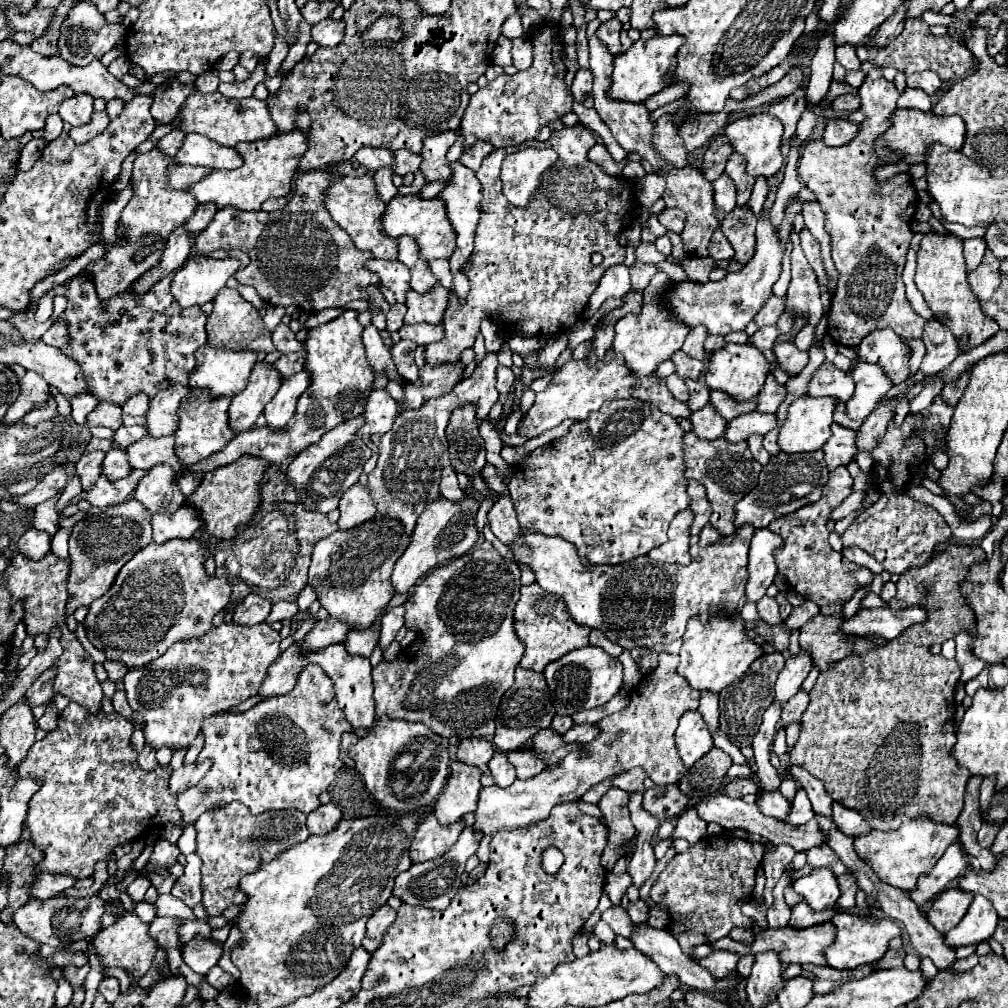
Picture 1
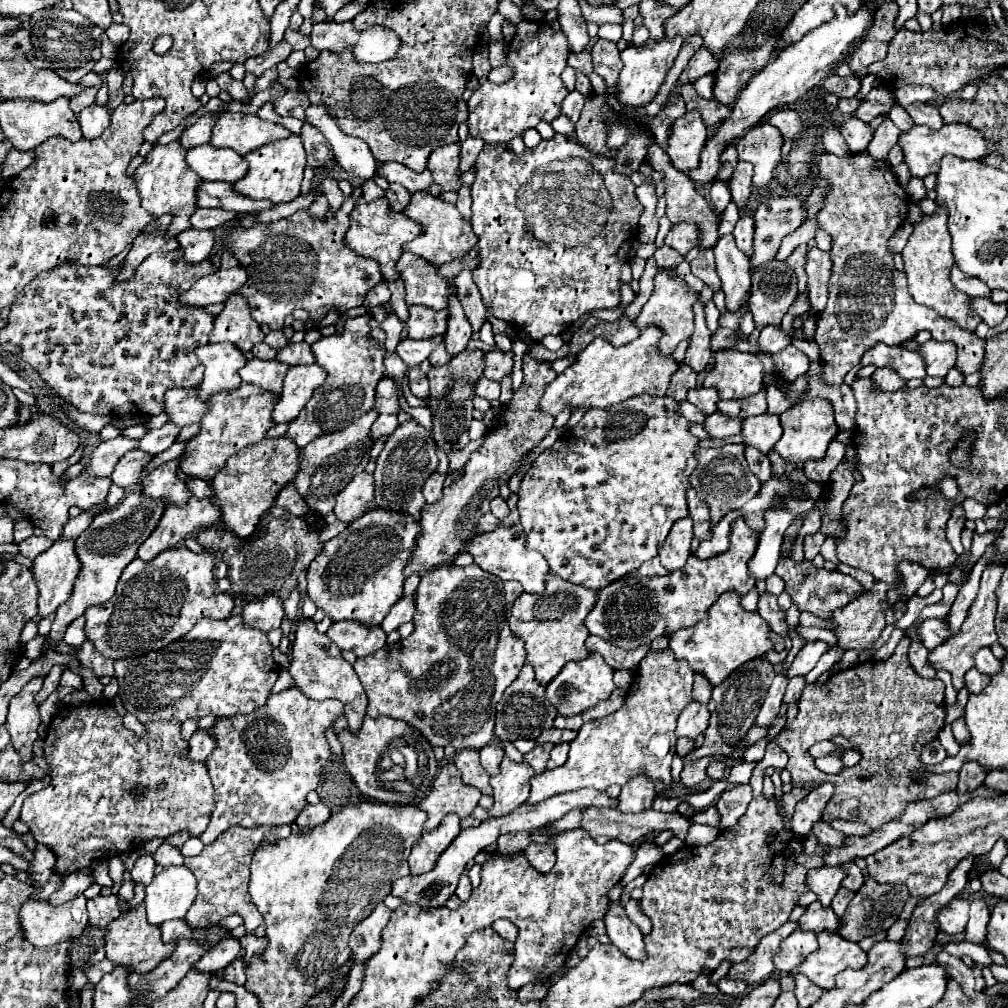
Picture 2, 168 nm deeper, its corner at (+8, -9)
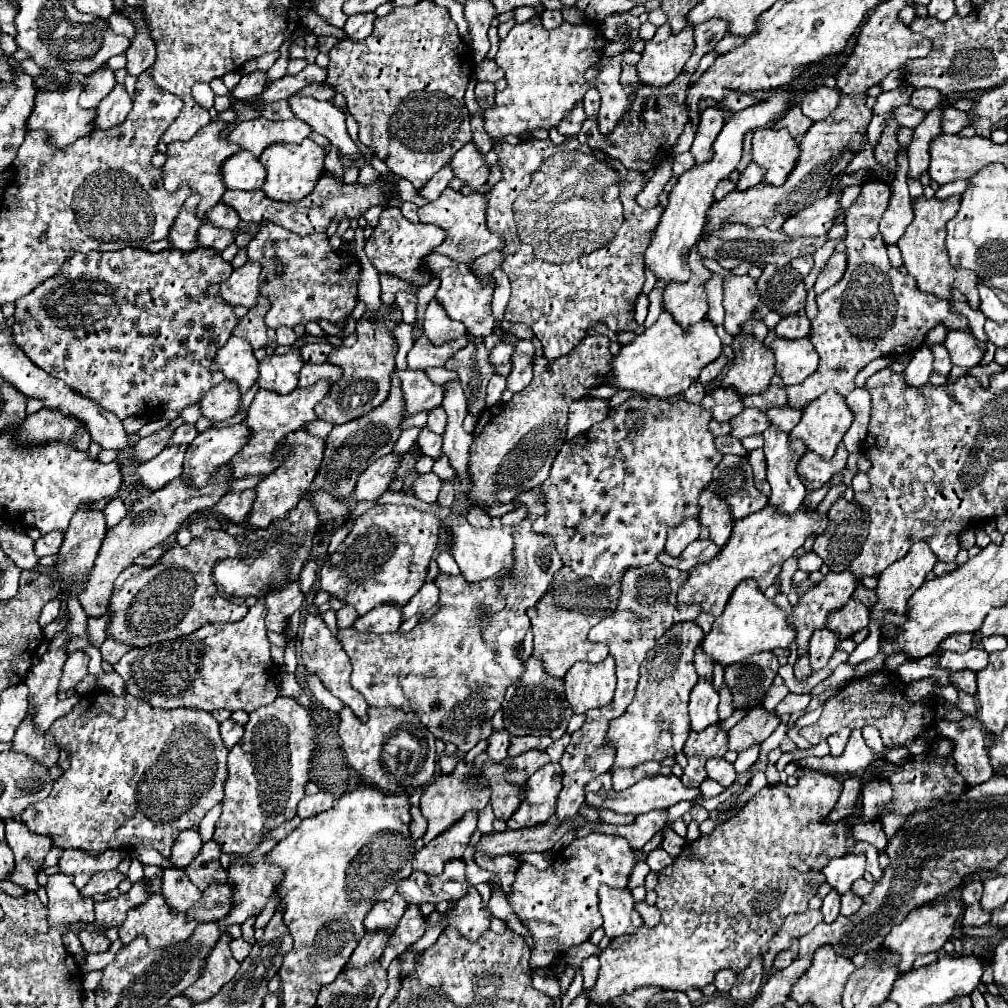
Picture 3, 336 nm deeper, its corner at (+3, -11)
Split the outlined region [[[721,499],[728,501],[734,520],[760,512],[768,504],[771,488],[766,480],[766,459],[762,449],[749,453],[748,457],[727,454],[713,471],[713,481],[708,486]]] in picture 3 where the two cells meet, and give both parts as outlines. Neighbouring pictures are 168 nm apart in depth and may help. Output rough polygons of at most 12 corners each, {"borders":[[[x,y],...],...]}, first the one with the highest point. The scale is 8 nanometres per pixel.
{"borders":[[[762,449],[748,456],[755,488],[770,497],[766,480],[766,459]],[[724,455],[708,490],[728,501],[734,520],[760,512],[748,457]]]}

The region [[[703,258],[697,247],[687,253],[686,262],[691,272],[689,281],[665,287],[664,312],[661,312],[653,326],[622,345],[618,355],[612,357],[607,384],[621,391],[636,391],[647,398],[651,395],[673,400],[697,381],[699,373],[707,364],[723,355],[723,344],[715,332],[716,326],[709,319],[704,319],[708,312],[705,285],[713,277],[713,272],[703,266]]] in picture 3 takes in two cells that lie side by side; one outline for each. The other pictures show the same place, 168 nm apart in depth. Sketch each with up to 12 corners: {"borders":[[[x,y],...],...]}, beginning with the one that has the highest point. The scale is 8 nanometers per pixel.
{"borders":[[[694,247],[689,281],[668,284],[664,311],[684,329],[708,312],[705,285],[713,272]],[[661,312],[612,357],[606,383],[670,400],[723,355],[709,319]]]}

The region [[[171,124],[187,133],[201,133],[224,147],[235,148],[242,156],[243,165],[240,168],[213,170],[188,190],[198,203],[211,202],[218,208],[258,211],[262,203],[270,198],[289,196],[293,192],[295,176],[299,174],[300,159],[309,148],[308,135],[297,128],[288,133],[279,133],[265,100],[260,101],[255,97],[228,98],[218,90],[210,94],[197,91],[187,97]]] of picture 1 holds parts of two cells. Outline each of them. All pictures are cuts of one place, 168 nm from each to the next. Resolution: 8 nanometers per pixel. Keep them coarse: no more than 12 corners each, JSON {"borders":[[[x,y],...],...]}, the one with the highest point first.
{"borders":[[[197,91],[171,124],[232,148],[279,132],[265,100]],[[308,135],[235,145],[243,165],[213,170],[198,203],[258,211],[293,192]]]}

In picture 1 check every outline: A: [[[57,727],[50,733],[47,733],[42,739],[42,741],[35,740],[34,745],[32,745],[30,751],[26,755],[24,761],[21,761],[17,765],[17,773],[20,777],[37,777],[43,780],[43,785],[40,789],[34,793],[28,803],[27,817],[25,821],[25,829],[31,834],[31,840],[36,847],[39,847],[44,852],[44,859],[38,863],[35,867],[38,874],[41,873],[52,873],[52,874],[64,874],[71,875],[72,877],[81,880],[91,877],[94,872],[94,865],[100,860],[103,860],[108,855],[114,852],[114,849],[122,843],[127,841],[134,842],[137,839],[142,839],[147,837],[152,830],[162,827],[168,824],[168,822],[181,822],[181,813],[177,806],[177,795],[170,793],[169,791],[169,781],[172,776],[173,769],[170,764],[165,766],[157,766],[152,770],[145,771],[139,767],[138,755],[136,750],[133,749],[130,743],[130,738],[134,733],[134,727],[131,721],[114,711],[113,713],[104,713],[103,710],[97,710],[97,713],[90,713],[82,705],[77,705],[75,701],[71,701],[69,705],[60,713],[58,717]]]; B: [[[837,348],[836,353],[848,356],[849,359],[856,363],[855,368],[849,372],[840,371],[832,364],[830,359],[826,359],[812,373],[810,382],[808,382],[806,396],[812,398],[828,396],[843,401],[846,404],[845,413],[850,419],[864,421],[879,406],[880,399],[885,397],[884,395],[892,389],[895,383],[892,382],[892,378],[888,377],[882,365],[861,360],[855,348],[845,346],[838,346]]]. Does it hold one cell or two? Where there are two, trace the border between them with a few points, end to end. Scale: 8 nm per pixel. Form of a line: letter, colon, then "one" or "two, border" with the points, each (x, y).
A: one
B: two, border (849, 372), (849, 376), (854, 382), (854, 392), (846, 404)

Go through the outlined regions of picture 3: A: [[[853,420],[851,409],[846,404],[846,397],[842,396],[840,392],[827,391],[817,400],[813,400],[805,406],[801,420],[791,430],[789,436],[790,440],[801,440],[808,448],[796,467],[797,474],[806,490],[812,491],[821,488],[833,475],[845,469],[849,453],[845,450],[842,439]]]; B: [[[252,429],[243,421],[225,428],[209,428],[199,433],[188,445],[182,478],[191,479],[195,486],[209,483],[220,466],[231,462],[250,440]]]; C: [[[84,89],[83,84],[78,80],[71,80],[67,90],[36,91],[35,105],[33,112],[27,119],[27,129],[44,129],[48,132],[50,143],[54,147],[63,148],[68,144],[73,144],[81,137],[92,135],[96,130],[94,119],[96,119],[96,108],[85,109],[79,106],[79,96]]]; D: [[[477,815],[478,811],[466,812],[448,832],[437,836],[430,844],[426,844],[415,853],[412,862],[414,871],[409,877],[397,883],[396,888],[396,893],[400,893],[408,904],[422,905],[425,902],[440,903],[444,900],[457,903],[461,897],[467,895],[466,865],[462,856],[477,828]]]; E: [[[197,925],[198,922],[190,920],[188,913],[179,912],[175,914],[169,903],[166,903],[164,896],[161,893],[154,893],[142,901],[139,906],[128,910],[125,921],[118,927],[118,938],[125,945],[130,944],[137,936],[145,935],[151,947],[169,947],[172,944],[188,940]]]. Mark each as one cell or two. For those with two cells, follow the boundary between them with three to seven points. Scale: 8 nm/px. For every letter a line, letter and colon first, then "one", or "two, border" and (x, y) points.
A: two, border (841, 443), (836, 447), (834, 454), (828, 459), (822, 458), (810, 450), (808, 451)
B: one
C: one
D: two, border (461, 859), (457, 858), (448, 861), (440, 874), (428, 874), (417, 869), (414, 870)
E: one

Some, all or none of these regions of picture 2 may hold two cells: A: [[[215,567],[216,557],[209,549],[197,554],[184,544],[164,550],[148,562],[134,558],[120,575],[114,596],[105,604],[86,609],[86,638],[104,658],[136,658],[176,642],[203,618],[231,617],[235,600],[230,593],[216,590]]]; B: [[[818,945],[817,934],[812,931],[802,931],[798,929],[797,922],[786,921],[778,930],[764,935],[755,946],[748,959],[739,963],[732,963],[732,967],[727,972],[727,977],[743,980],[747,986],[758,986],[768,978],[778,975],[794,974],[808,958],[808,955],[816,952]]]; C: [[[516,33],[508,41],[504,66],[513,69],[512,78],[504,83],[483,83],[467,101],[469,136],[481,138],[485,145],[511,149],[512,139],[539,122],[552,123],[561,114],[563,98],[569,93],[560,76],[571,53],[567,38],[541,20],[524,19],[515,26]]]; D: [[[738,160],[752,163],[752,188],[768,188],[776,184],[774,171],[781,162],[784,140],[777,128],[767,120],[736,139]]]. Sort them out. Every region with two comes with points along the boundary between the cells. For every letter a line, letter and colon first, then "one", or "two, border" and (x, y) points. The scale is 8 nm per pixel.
A: one
B: two, border (797, 929), (794, 929), (779, 944), (779, 949), (773, 956), (773, 966), (776, 973)
C: one
D: one

